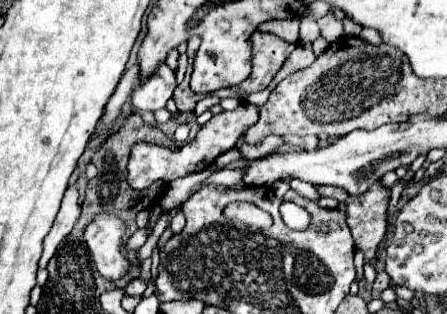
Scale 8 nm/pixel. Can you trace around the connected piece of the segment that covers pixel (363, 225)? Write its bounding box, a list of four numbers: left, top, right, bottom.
[348,184,390,260]

